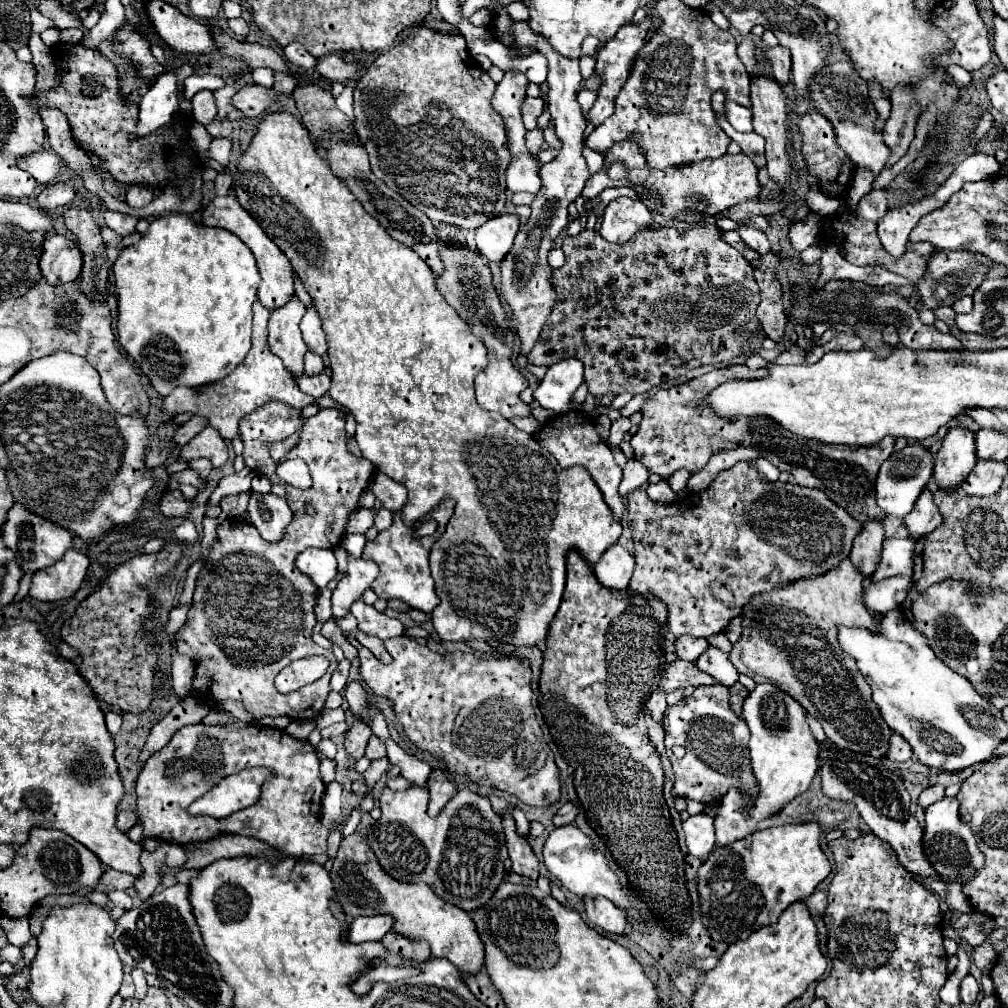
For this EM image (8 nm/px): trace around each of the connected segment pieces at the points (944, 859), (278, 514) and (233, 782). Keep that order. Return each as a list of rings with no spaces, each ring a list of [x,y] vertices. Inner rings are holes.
[[[941,798],[925,810],[925,836],[923,846],[929,862],[939,870],[943,882],[949,880],[969,880],[975,874],[975,868],[983,866],[983,856],[975,844],[975,834],[967,824],[959,820],[959,802],[957,798]]]
[[[251,490],[249,508],[247,508],[251,524],[257,528],[263,540],[275,542],[283,536],[283,528],[291,522],[291,510],[285,498],[275,494],[259,494]]]
[[[249,768],[239,774],[225,776],[205,796],[189,806],[189,814],[203,814],[223,820],[243,808],[249,808],[259,800],[261,786],[271,780],[271,776],[273,772],[269,768]]]

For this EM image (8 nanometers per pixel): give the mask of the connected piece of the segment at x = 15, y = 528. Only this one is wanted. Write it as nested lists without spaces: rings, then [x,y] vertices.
[[[15,504],[9,510],[9,520],[1,528],[1,536],[3,536],[5,544],[15,552],[15,562],[21,566],[23,574],[35,574],[39,570],[53,566],[55,560],[63,558],[63,552],[73,548],[71,532],[67,532],[65,528],[57,528],[49,520],[41,520],[39,516],[27,512],[21,504]]]

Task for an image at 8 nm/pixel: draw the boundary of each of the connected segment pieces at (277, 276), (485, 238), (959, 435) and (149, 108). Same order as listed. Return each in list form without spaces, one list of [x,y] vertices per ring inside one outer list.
[[[233,194],[229,196],[217,196],[205,210],[203,210],[203,224],[205,226],[217,226],[217,228],[225,228],[229,232],[233,232],[235,236],[239,236],[245,246],[253,252],[253,256],[257,258],[257,268],[261,272],[261,286],[259,286],[259,292],[257,292],[257,298],[259,302],[267,308],[267,310],[277,310],[281,308],[283,304],[287,304],[287,300],[293,298],[293,266],[291,262],[287,260],[287,256],[277,248],[277,244],[273,240],[267,238],[267,234],[259,228],[259,224],[241,208],[241,204],[235,200]]]
[[[501,214],[487,220],[477,232],[477,250],[493,262],[501,262],[511,250],[513,238],[519,230],[519,218],[515,214]]]
[[[953,428],[943,440],[943,448],[935,454],[935,484],[943,492],[955,492],[975,466],[975,434],[967,428]]]
[[[169,70],[153,82],[149,92],[139,102],[137,136],[147,138],[155,134],[159,128],[169,126],[177,110],[177,76]]]

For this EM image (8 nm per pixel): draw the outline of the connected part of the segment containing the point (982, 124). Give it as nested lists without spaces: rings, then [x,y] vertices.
[[[986,112],[983,114],[981,120],[979,121],[977,127],[970,136],[970,142],[971,144],[976,144],[979,140],[984,138],[984,135],[989,132],[989,130],[994,126],[994,117],[990,112]]]

